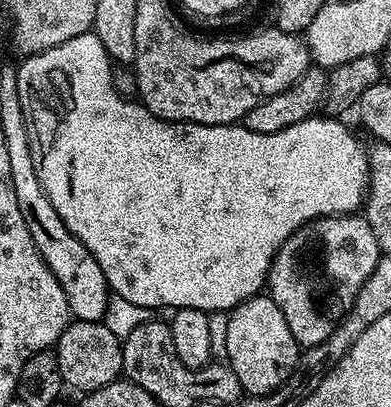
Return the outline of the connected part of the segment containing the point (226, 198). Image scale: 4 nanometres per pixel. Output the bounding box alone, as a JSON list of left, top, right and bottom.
[17,31,369,314]

